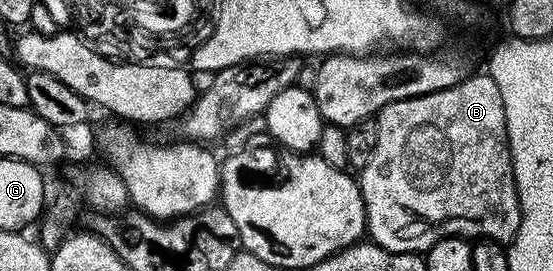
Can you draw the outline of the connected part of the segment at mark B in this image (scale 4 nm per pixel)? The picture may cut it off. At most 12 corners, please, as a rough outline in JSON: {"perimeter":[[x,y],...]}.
{"perimeter":[[503,95],[392,101],[359,170],[372,244],[508,243]]}

